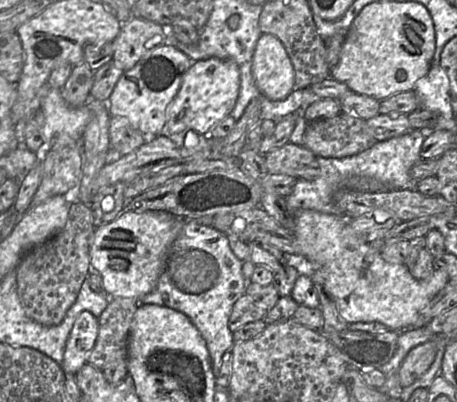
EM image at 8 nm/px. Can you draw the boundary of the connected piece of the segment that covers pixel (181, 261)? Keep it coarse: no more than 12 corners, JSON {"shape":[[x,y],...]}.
{"shape":[[181,221],[157,286],[138,300],[178,310],[215,379],[248,280],[224,233]]}

